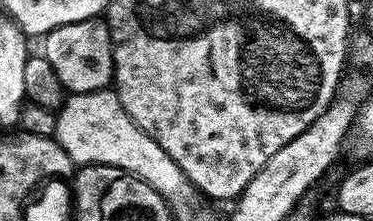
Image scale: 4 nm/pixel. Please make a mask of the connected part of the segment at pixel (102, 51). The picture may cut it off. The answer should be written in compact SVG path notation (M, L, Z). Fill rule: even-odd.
M86 18L73 24L58 26L42 39L42 53L53 64L53 69L61 80L64 91L71 94L106 90L112 85L115 76L111 37L106 21L99 18Z

